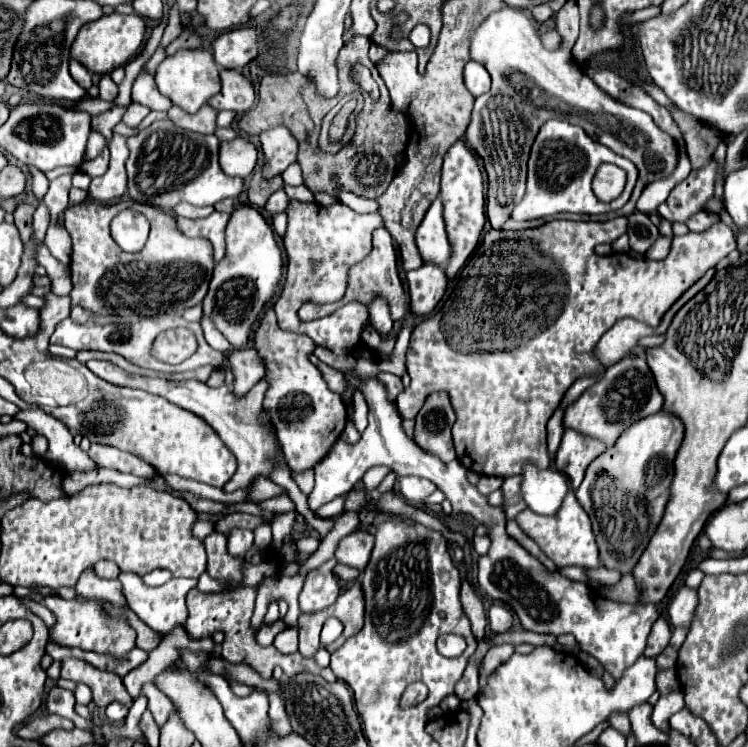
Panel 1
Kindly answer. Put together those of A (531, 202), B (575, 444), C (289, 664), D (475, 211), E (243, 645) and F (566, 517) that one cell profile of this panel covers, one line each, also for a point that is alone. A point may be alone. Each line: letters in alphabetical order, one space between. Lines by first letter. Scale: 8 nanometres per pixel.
A
B
C E
D
F

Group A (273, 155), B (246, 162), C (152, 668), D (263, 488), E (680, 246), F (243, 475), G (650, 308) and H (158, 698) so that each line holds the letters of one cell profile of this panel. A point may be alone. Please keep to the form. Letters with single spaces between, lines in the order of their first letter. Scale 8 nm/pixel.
A
B
C
D
E G
F
H

